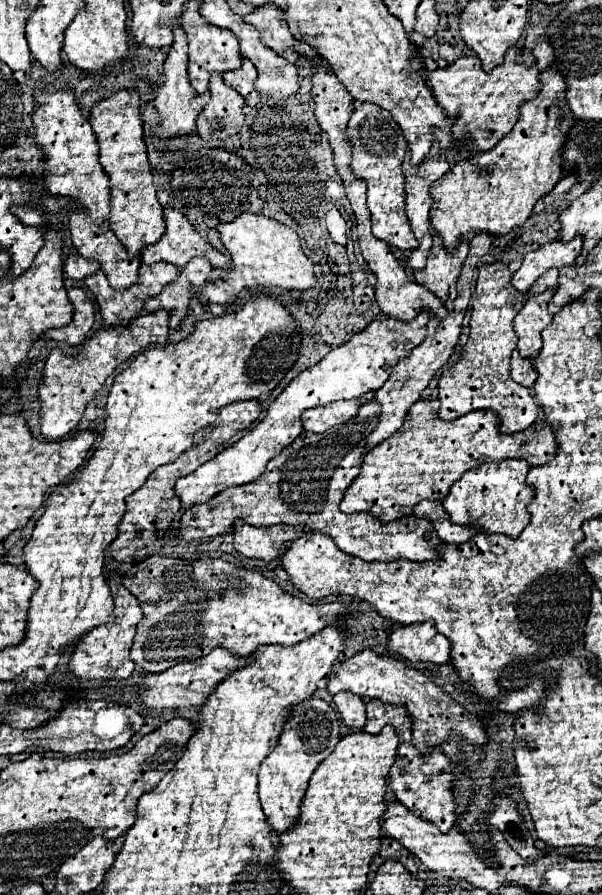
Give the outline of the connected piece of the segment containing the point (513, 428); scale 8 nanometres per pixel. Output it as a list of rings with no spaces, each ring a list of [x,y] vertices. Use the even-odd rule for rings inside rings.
[[[502,262],[480,268],[476,298],[472,302],[470,338],[464,346],[462,358],[452,368],[448,368],[438,382],[438,416],[442,420],[454,420],[472,410],[486,408],[496,412],[502,434],[514,434],[530,428],[538,416],[538,406],[530,390],[510,378],[510,354],[518,340],[512,328],[512,320],[528,300],[528,294],[518,294],[510,280],[512,272]]]

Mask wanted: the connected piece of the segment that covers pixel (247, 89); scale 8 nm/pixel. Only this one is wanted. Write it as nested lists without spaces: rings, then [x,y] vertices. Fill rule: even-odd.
[[[244,58],[242,66],[238,70],[232,70],[232,72],[224,74],[224,82],[230,84],[234,90],[238,90],[242,96],[248,96],[254,90],[254,84],[256,84],[254,64],[248,58]]]

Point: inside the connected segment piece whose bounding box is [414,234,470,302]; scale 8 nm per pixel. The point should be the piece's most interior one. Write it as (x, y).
(442, 269)

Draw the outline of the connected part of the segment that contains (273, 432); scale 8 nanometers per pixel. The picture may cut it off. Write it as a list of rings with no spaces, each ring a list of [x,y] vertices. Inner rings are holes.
[[[426,310],[418,314],[412,322],[400,322],[394,318],[380,318],[368,324],[362,332],[354,334],[346,344],[328,352],[318,364],[300,372],[276,400],[272,400],[266,418],[260,420],[248,434],[244,434],[238,442],[224,448],[222,454],[216,454],[212,460],[202,464],[188,476],[182,476],[176,482],[176,496],[192,506],[198,502],[210,500],[214,494],[222,492],[226,486],[248,484],[264,474],[270,458],[280,454],[282,448],[292,444],[302,434],[300,414],[306,408],[326,406],[336,400],[350,400],[366,394],[368,390],[378,390],[400,358],[408,356],[414,350],[414,342],[422,342],[426,338],[426,322],[430,316]]]

